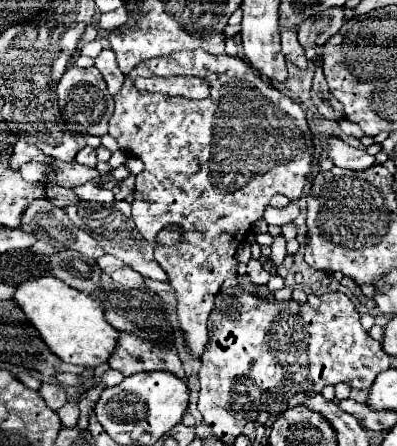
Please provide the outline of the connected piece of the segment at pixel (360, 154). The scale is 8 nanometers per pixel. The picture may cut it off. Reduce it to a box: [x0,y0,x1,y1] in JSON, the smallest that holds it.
[329,139,377,171]

